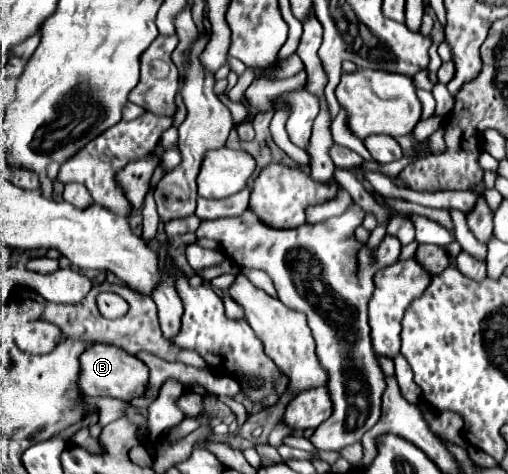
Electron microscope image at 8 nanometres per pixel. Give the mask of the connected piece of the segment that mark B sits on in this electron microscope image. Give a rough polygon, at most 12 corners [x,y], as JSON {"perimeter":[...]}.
{"perimeter":[[118,345],[80,355],[78,385],[90,397],[132,401],[148,367]]}

